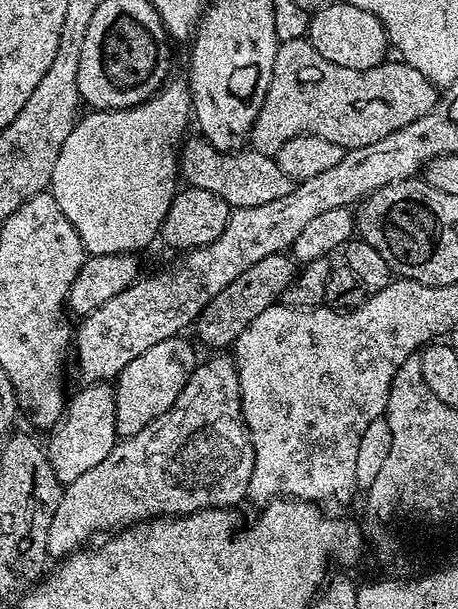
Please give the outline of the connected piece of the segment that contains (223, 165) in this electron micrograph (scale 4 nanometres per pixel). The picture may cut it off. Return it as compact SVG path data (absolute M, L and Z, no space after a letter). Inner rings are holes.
M202 136L190 137L179 150L179 174L190 187L210 189L232 208L271 204L279 196L287 196L295 185L295 179L283 172L276 157L260 154L252 148L236 152L220 150Z

